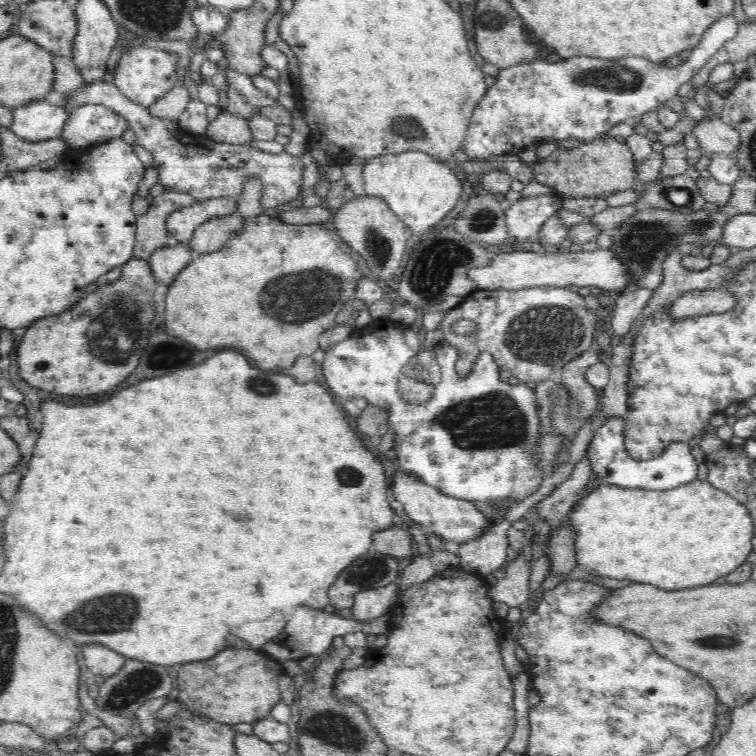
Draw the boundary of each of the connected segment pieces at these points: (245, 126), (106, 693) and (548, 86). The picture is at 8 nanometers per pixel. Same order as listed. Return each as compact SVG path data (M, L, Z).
M222 110L206 129L205 137L218 143L246 145L253 136L247 119Z
M127 659L116 674L105 677L105 682L99 685L99 693L95 698L96 706L114 715L123 715L128 712L135 713L148 700L165 699L168 692L172 692L172 678L166 668L168 667L151 662Z
M726 14L720 20L714 21L701 36L698 44L691 48L687 59L674 68L636 56L602 60L576 56L576 58L562 59L555 63L550 63L545 58L538 58L528 63L502 68L492 88L487 89L484 98L480 98L480 102L476 104L468 132L464 136L465 142L462 150L470 158L485 161L492 156L505 154L516 156L529 146L536 146L536 143L541 144L549 140L561 141L576 138L589 143L599 139L605 136L605 132L615 124L630 122L636 116L658 109L666 100L676 96L678 88L684 82L690 82L698 74L698 70L702 70L702 66L716 54L716 51L736 36L741 24L742 22L736 20L734 14Z

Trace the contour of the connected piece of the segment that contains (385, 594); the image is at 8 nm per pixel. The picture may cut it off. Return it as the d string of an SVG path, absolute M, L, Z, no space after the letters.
M394 582L382 588L355 594L351 608L353 618L366 622L389 612L396 602L397 590L397 583Z

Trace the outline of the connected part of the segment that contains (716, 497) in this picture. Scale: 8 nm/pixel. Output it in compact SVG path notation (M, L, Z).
M693 479L692 482L686 482L683 486L668 490L668 492L656 492L656 490L636 490L622 489L618 486L595 484L590 494L587 494L582 501L576 504L567 522L573 530L576 531L574 537L574 546L576 551L576 562L587 569L587 572L606 578L616 578L616 580L632 580L632 582L644 582L652 586L660 586L664 590L682 590L700 584L710 584L720 576L726 576L733 570L736 570L753 551L752 537L754 536L752 519L749 512L736 499L728 497L728 494L717 490L710 485L707 480Z

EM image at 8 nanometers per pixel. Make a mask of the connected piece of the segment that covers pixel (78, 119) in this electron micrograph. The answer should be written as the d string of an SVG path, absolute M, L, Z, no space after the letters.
M86 104L71 111L61 138L70 152L80 152L122 138L129 122L101 104Z

